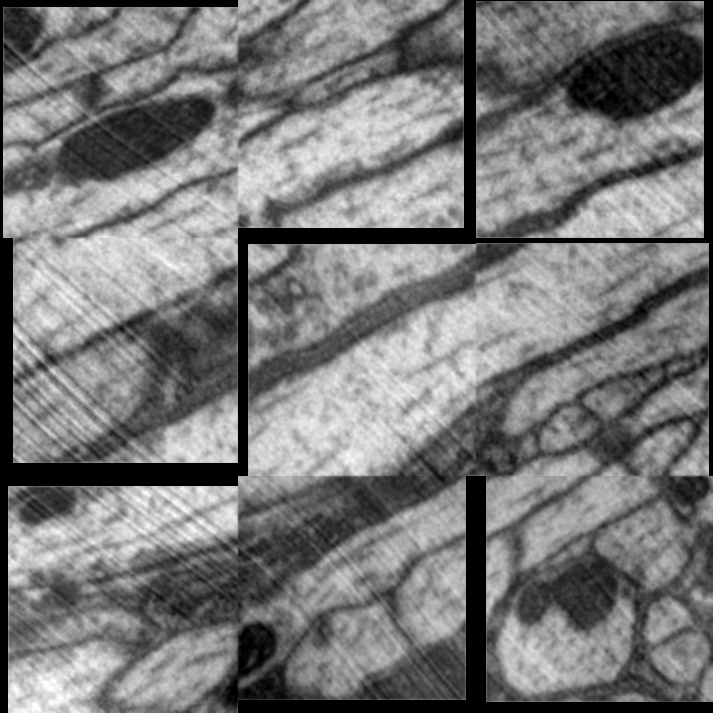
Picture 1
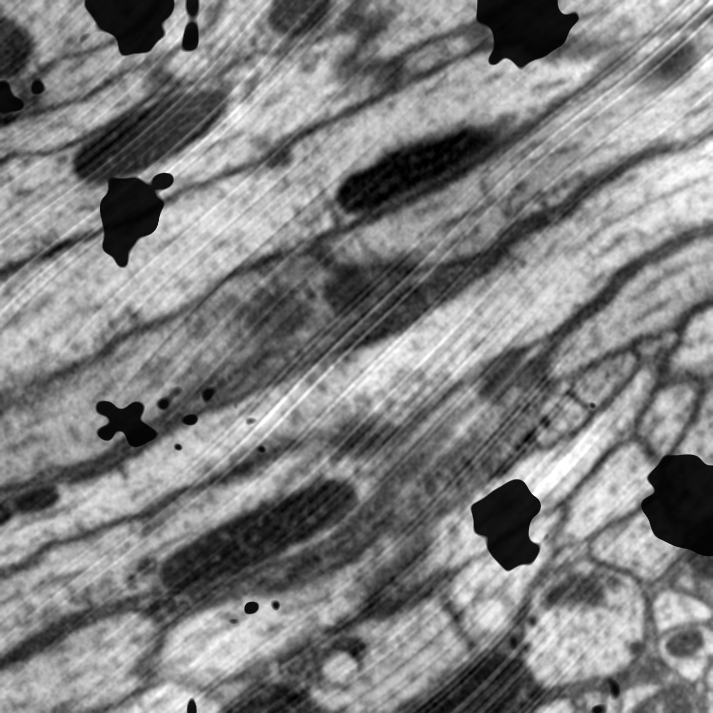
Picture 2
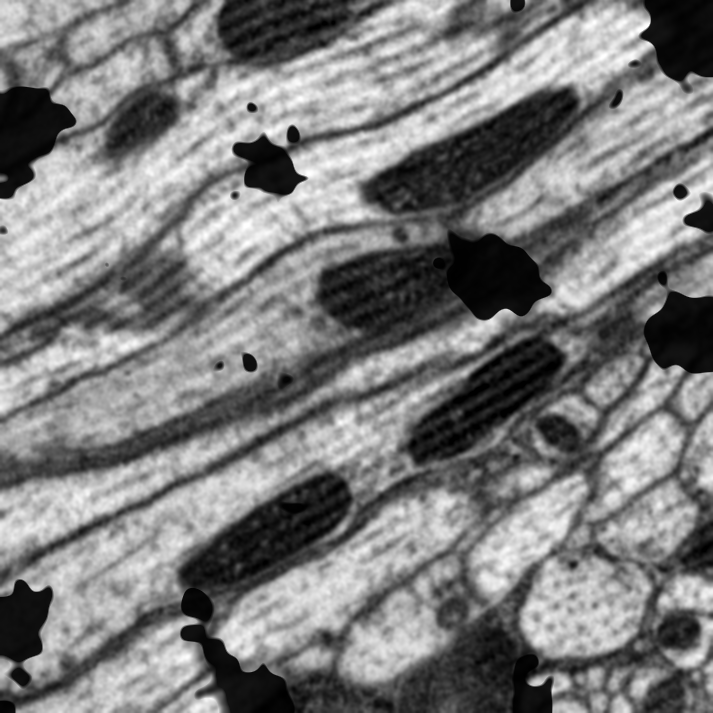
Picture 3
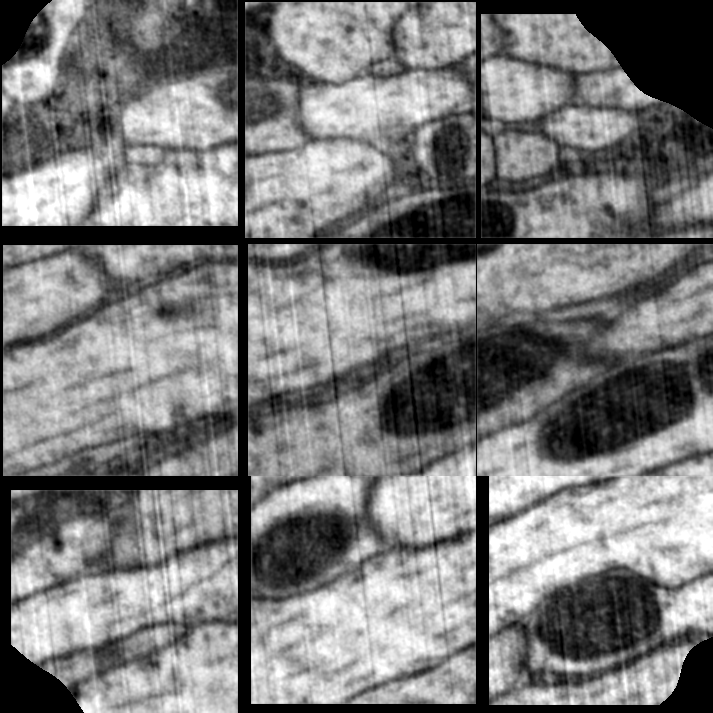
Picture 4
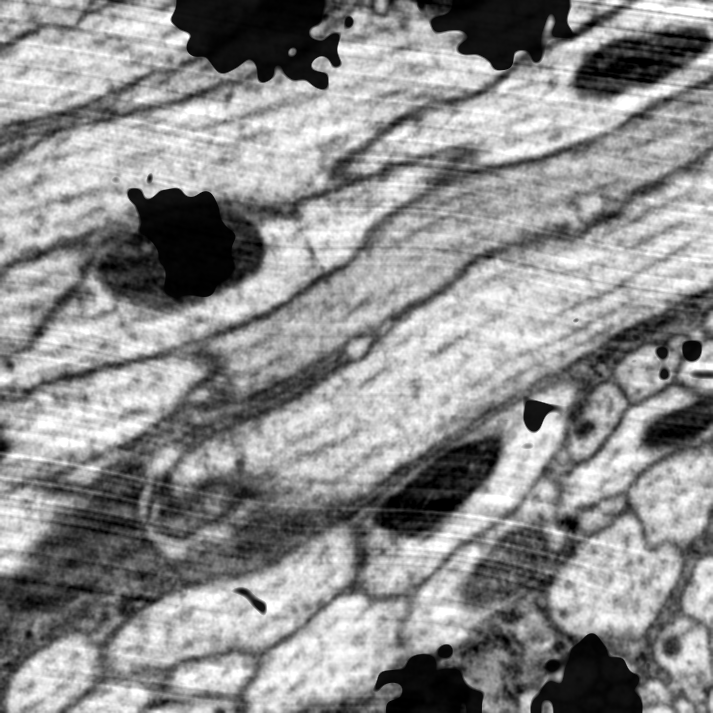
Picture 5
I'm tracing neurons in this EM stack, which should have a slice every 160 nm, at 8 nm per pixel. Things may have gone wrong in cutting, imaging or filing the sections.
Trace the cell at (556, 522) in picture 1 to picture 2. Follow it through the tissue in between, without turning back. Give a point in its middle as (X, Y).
(627, 478)

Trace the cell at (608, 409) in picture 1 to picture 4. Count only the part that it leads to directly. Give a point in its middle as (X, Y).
(521, 155)

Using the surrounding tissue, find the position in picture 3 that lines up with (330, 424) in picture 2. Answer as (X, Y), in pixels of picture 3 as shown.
(332, 429)

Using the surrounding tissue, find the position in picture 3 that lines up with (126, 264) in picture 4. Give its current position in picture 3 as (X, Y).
(284, 590)

